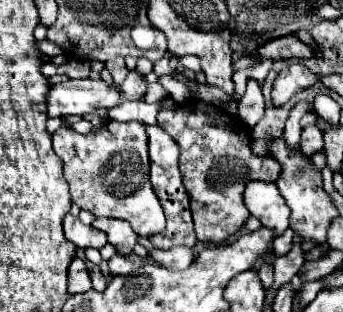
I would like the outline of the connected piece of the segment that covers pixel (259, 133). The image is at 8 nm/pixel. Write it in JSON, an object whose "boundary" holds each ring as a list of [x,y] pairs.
{"boundary":[[[266,99],[266,113],[264,117],[252,127],[252,137],[254,139],[276,139],[282,135],[284,131],[284,121],[288,119],[288,113],[292,111],[292,107],[296,105],[298,101],[292,99],[288,101],[284,107],[280,109],[274,109],[272,103]]]}

